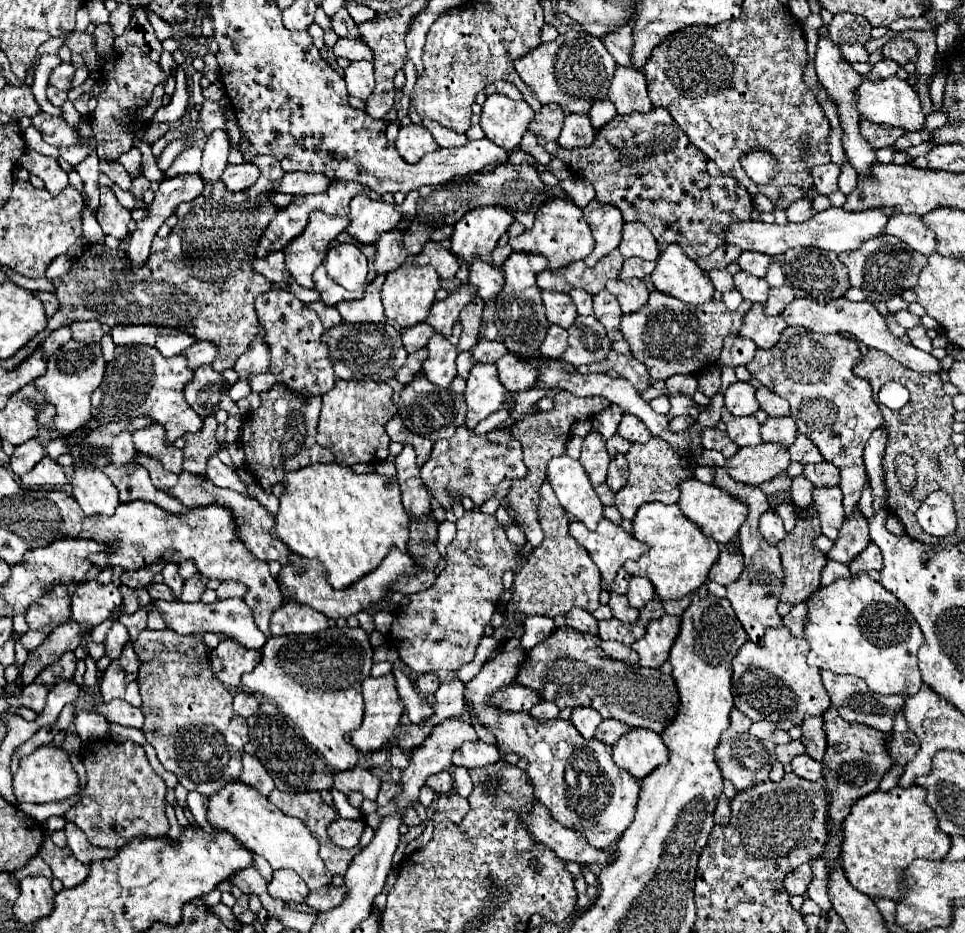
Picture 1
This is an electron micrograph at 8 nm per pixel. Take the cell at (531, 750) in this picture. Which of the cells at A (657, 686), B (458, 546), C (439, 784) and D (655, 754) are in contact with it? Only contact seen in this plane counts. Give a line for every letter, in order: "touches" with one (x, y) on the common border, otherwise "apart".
A: touches (520, 667)
B: touches (464, 696)
C: apart
D: touches (621, 767)

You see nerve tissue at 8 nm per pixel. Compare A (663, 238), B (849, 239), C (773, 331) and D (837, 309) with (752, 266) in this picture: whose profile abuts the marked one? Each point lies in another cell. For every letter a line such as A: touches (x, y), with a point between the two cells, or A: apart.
A: apart
B: touches (758, 251)
C: apart
D: apart

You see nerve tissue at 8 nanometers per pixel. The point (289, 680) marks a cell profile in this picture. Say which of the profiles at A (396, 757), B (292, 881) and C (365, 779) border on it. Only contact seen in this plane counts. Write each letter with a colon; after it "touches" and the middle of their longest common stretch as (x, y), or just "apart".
A: apart
B: apart
C: touches (345, 769)

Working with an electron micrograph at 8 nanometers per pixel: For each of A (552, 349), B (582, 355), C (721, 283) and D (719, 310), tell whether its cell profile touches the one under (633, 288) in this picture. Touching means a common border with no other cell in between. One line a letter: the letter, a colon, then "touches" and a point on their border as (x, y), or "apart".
A: apart
B: apart
C: apart
D: touches (640, 307)

